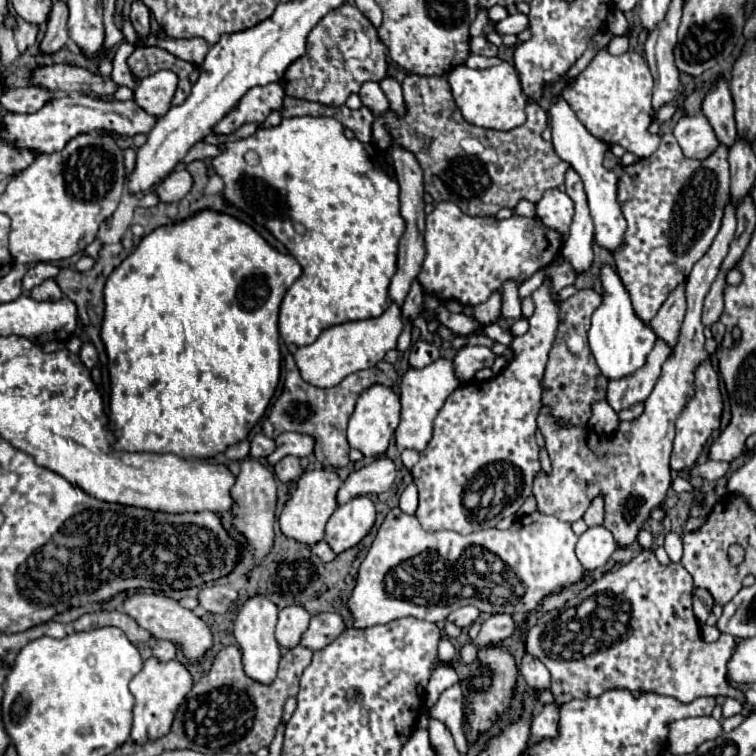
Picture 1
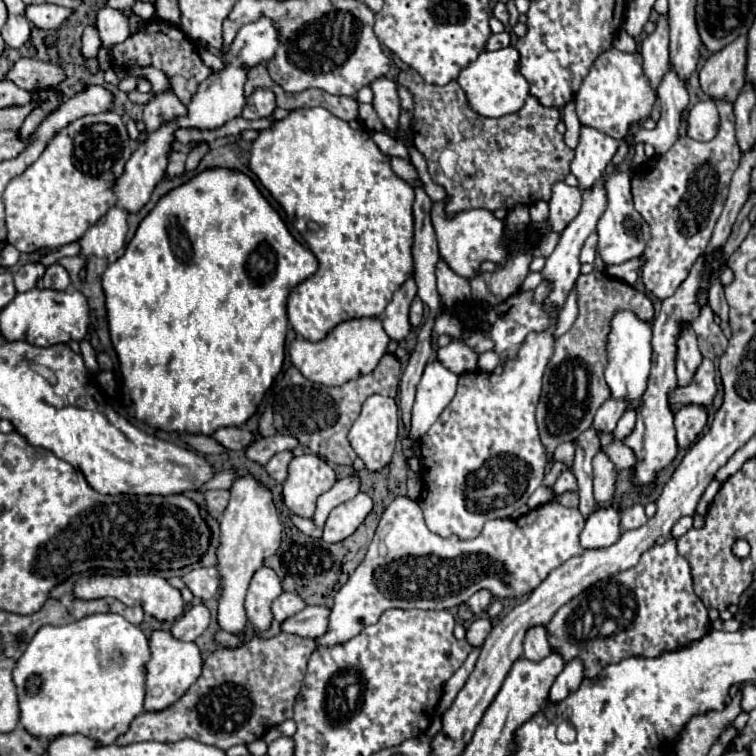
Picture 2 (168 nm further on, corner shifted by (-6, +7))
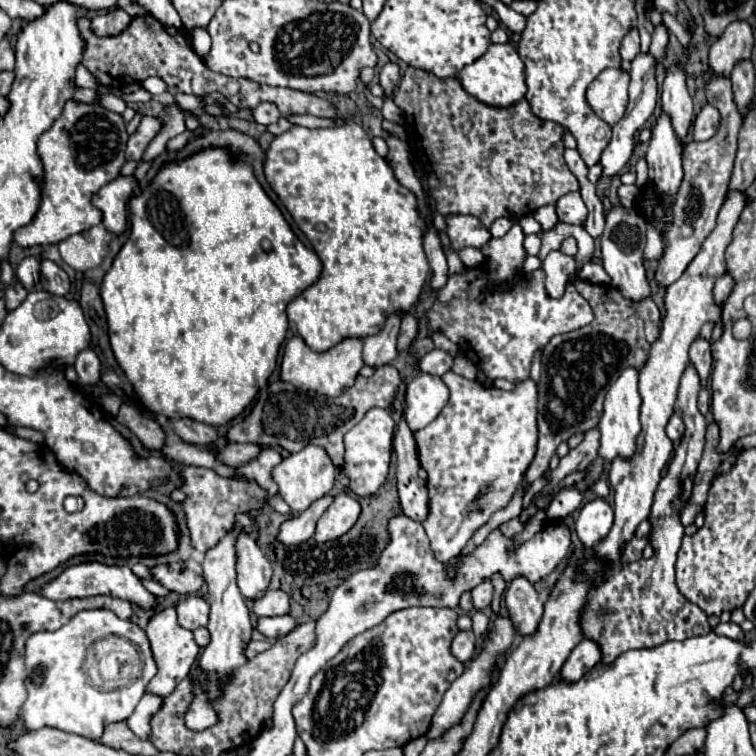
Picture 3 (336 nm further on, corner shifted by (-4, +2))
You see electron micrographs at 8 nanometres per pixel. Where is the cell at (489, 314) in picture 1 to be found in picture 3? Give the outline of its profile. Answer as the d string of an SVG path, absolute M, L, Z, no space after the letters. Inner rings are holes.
M515 223L503 237L491 239L481 247L481 253L485 255L485 267L489 273L489 281L493 285L511 281L519 269L523 269L525 259L525 247L523 247L525 233L519 223Z

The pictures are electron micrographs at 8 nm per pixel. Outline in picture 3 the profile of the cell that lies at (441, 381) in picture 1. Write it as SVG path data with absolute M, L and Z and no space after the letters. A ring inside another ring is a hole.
M421 373L407 383L405 391L405 421L411 431L427 427L449 399L449 389L441 377Z

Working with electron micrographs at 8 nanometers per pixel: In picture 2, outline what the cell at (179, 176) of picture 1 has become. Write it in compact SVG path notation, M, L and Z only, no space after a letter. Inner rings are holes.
M201 142L193 152L189 152L189 158L187 158L187 164L185 164L185 174L193 172L193 170L199 166L199 162L201 162L201 158L205 156L207 148L209 148L209 144L207 144L207 142Z

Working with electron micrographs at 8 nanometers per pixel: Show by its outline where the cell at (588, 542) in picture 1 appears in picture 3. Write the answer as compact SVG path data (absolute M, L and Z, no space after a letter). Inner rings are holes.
M593 499L585 503L575 521L577 537L585 547L597 545L613 525L613 507L605 499Z

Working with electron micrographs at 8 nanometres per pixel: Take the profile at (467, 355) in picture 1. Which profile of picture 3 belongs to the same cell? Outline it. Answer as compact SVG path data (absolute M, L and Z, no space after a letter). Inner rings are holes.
M433 349L433 351L429 351L425 357L419 359L419 369L421 369L423 373L441 377L445 371L451 369L451 363L453 363L453 357L451 357L449 353L439 351L439 349Z

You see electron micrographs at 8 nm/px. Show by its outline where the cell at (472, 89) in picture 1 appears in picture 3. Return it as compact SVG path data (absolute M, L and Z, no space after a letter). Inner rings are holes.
M493 43L485 51L485 55L481 55L475 63L463 67L463 71L459 73L459 81L469 95L473 95L479 101L493 105L493 107L509 107L517 101L521 101L527 91L523 61L509 43L503 43L503 45Z

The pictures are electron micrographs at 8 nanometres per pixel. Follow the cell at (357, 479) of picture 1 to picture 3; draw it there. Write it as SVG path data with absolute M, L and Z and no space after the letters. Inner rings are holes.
M325 495L317 501L313 501L303 513L287 519L281 523L279 527L279 533L277 533L277 541L285 547L289 545L299 545L307 539L313 537L315 533L315 525L317 525L317 519L323 515L323 511L331 505L333 497L331 495Z

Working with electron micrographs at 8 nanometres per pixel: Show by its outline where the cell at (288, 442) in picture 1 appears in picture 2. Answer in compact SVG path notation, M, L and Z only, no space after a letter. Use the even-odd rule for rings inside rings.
M275 434L275 436L269 436L269 438L257 436L257 440L247 448L247 456L251 460L255 460L257 464L265 466L269 462L269 458L273 458L277 452L295 450L297 446L299 446L297 438L287 436L287 434Z

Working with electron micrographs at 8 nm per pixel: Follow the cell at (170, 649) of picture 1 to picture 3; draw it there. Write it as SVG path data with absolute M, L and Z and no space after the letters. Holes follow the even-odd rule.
M189 595L187 599L179 601L177 615L179 615L179 625L181 627L195 631L197 627L207 625L209 603L203 597L199 597L199 595Z

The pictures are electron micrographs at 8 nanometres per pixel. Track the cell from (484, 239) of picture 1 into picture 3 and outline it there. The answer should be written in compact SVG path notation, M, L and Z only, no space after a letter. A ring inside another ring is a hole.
M449 213L445 215L445 223L447 223L447 235L455 251L465 247L483 247L491 239L491 233L473 215Z

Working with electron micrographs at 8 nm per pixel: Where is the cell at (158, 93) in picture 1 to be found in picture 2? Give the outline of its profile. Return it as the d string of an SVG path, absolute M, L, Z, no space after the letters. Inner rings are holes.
M167 88L161 94L153 94L153 98L144 105L142 121L145 122L147 130L141 134L139 142L147 134L155 132L165 120L169 120L173 116L181 116L181 114L185 114L185 106L179 102L179 98L173 94L171 88Z

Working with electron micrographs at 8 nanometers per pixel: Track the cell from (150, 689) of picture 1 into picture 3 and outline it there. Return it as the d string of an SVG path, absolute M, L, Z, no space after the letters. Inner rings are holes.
M167 607L167 609L157 611L157 613L149 619L149 623L147 623L147 627L145 627L145 633L147 633L147 637L149 637L149 643L151 643L151 649L153 649L153 657L155 657L157 669L159 669L157 675L149 681L147 691L151 691L151 693L155 693L155 695L161 695L161 697L167 697L167 695L171 695L171 693L175 691L177 683L181 683L181 681L189 675L193 663L197 661L199 645L195 643L193 633L191 633L189 629L179 627L175 607Z

